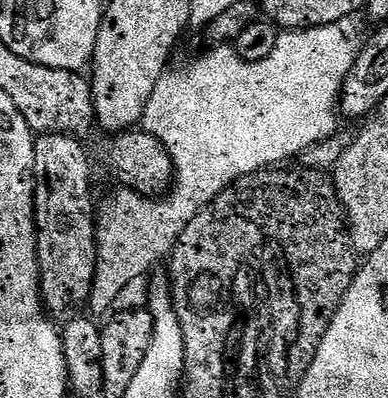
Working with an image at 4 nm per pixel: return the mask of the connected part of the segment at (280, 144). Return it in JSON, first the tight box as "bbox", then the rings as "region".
{"bbox":[88,24,356,314],"region":[[[341,24],[323,27],[321,29],[309,30],[308,37],[310,42],[307,43],[306,49],[283,49],[277,47],[272,51],[266,59],[260,62],[246,62],[242,58],[235,46],[230,43],[218,43],[207,51],[203,57],[195,59],[191,65],[186,65],[182,69],[182,73],[173,73],[167,71],[156,83],[156,91],[152,91],[152,99],[148,99],[148,107],[144,107],[144,115],[142,116],[140,125],[145,132],[150,133],[156,139],[160,139],[160,143],[168,151],[168,155],[174,164],[174,183],[168,195],[161,199],[152,197],[142,197],[138,193],[129,191],[118,191],[118,194],[107,203],[101,206],[100,212],[96,217],[96,228],[98,230],[98,262],[96,263],[96,275],[94,276],[94,286],[90,292],[90,300],[88,309],[91,314],[106,313],[109,314],[113,310],[113,304],[116,302],[116,295],[120,294],[125,286],[132,279],[145,277],[150,273],[149,269],[154,269],[158,264],[165,262],[170,256],[170,252],[174,249],[179,235],[184,231],[184,227],[188,227],[188,223],[192,223],[192,219],[196,219],[196,215],[200,215],[200,211],[204,211],[204,207],[208,207],[208,203],[212,203],[216,198],[226,190],[232,183],[236,183],[241,177],[247,177],[253,173],[259,173],[262,169],[281,166],[289,157],[297,158],[305,153],[306,150],[312,148],[316,144],[328,139],[334,135],[339,128],[340,122],[340,94],[342,92],[342,84],[348,75],[348,71],[352,71],[352,63],[356,56],[356,45],[350,42],[348,34],[342,30]]]}

